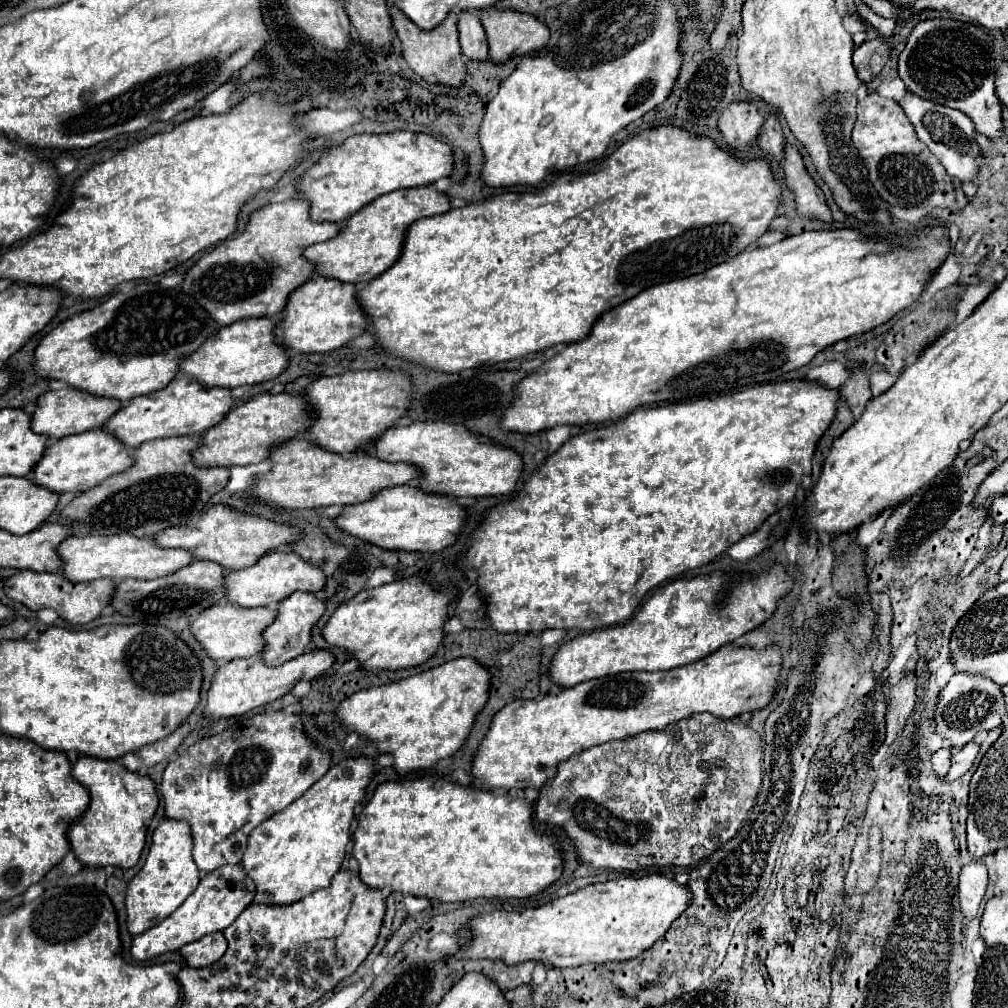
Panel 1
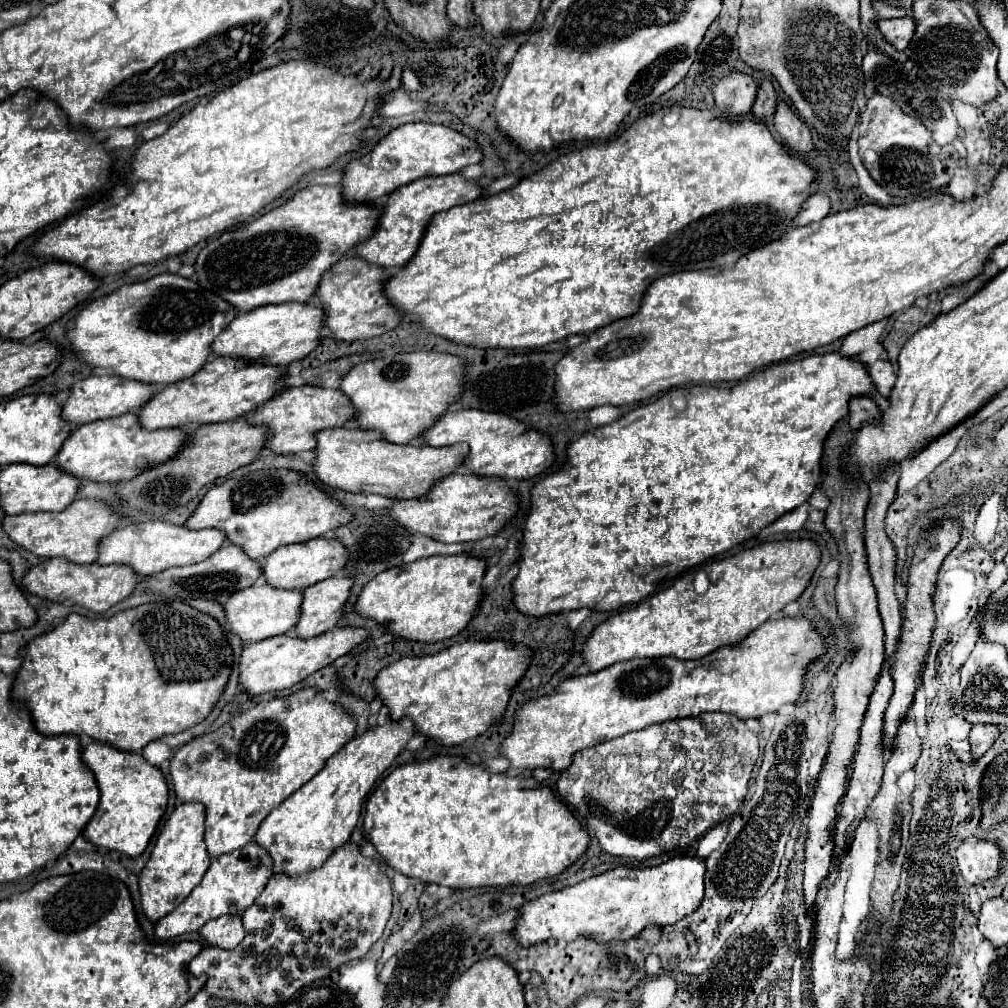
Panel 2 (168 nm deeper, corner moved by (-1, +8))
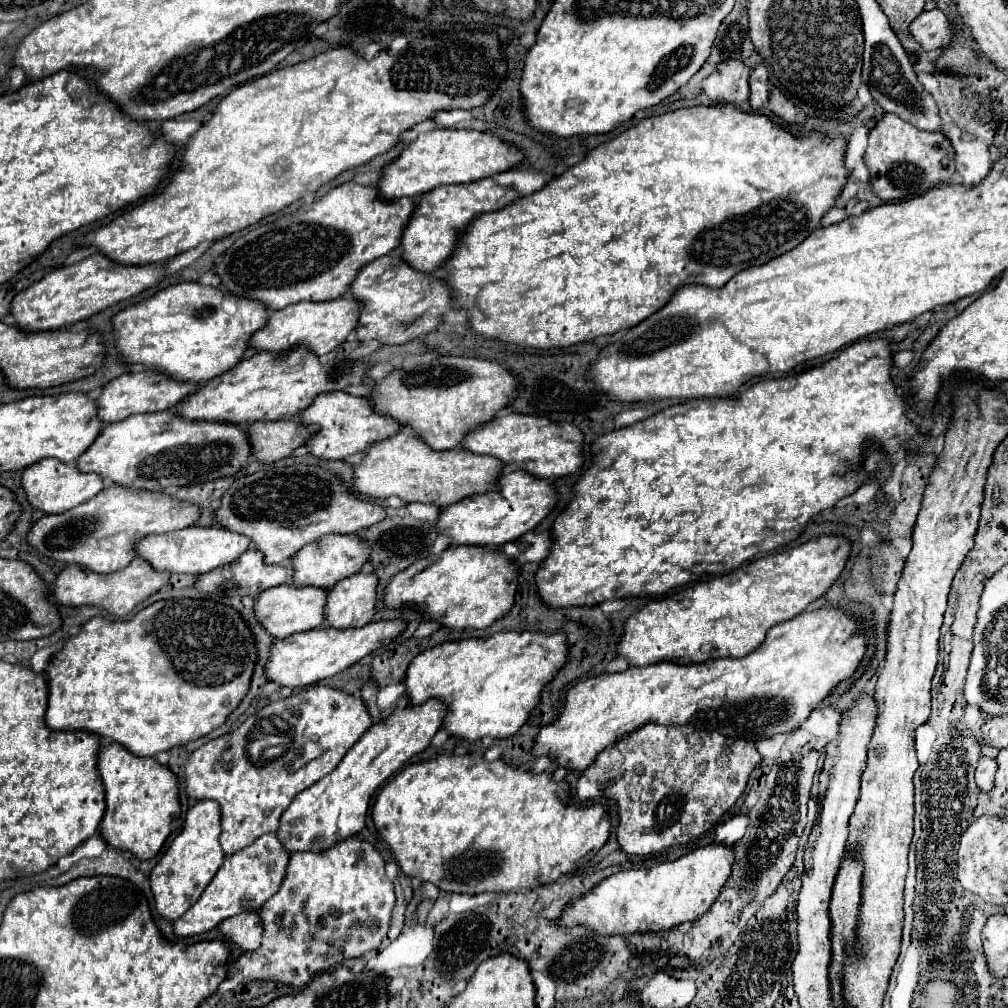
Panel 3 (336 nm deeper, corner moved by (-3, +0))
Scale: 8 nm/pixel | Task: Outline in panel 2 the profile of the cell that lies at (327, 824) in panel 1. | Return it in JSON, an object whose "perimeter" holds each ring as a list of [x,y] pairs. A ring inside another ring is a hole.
{"perimeter":[[[409,719],[387,721],[381,727],[365,731],[333,755],[329,763],[325,763],[323,771],[305,783],[305,787],[297,789],[279,807],[275,807],[271,815],[261,821],[261,827],[253,837],[253,841],[271,855],[273,873],[285,873],[291,877],[303,875],[309,869],[321,867],[337,847],[349,841],[367,793],[413,735],[415,729]]]}

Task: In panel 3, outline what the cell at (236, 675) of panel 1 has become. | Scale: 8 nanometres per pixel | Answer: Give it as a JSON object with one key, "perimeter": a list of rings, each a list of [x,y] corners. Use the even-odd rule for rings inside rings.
{"perimeter":[[[391,619],[391,621],[373,621],[359,629],[347,629],[347,631],[335,631],[333,627],[317,627],[305,633],[295,633],[285,639],[277,639],[271,649],[271,661],[265,669],[269,681],[279,683],[281,687],[307,687],[321,679],[333,677],[341,673],[343,669],[355,665],[365,655],[377,651],[383,645],[389,645],[395,637],[399,637],[407,627],[407,621],[403,619]]]}

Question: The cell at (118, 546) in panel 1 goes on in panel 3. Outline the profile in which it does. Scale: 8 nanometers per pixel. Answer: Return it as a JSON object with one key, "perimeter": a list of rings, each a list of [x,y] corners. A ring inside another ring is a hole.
{"perimeter":[[[187,527],[181,531],[169,531],[159,535],[147,535],[137,543],[137,557],[149,561],[157,571],[169,573],[207,573],[217,567],[233,563],[243,551],[251,547],[251,539],[245,535],[227,531],[225,527]]]}

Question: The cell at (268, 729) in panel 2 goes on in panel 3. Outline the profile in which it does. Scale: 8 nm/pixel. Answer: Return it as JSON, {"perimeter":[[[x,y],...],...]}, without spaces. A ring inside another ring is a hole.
{"perimeter":[[[325,685],[307,687],[301,693],[265,705],[257,711],[257,715],[251,715],[247,721],[243,721],[235,731],[201,745],[185,767],[187,793],[195,799],[219,801],[223,827],[219,841],[223,851],[233,855],[251,845],[257,837],[269,831],[277,831],[279,817],[291,805],[295,795],[331,773],[369,727],[371,715],[361,697],[353,697],[347,691]]]}

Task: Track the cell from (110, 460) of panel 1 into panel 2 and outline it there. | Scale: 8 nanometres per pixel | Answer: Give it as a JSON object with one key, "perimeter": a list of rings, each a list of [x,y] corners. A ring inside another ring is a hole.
{"perimeter":[[[125,413],[119,417],[75,427],[71,435],[65,439],[63,447],[59,449],[55,463],[59,469],[79,479],[87,479],[95,483],[117,483],[117,481],[133,479],[147,467],[171,459],[179,451],[181,443],[185,443],[185,435],[179,429],[143,431],[137,423],[137,415]]]}

